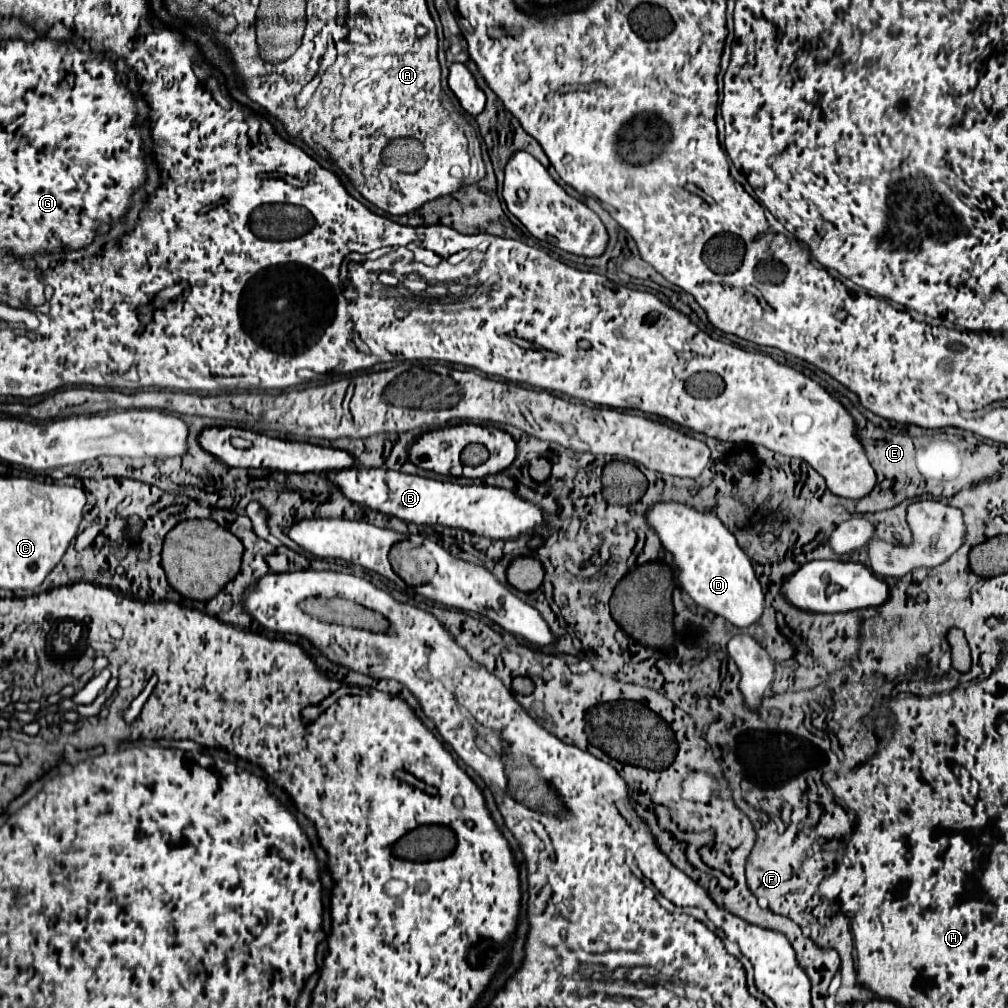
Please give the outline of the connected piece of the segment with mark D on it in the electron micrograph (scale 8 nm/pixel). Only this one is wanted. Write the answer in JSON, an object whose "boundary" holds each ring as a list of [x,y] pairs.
{"boundary":[[[669,501],[653,505],[651,511],[645,513],[645,519],[661,537],[663,547],[673,553],[679,583],[697,605],[727,619],[735,627],[749,627],[761,617],[763,591],[751,561],[715,515],[705,515]]]}

